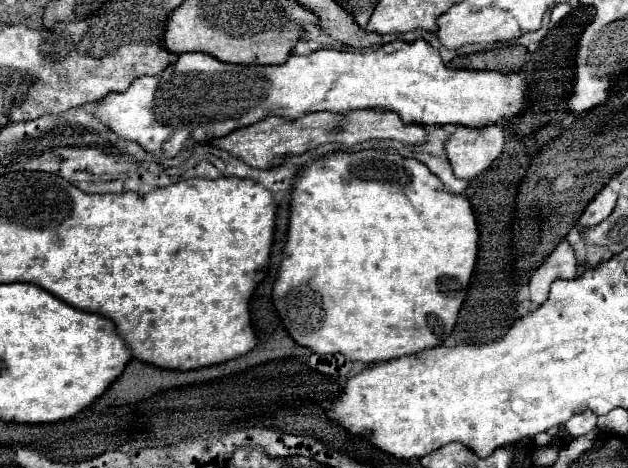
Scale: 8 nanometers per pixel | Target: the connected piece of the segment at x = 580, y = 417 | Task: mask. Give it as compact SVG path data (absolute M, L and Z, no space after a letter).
M583 411L583 413L577 413L573 415L567 423L565 423L565 429L571 437L581 437L581 435L587 435L591 429L597 427L597 415L593 411Z

